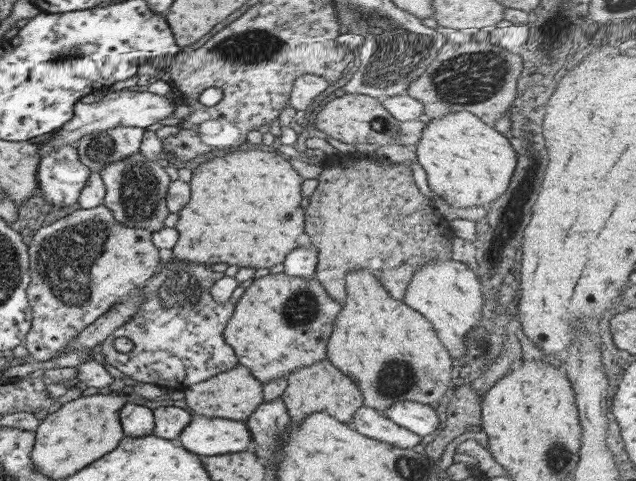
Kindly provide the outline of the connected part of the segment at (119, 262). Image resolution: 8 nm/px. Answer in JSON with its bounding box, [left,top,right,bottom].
[22,206,159,362]

